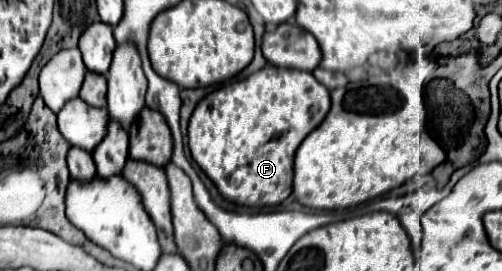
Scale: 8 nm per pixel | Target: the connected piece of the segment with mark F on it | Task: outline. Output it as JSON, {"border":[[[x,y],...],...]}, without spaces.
{"border":[[[267,64],[241,82],[207,94],[189,120],[189,152],[223,198],[241,206],[277,206],[291,194],[293,158],[303,138],[327,116],[330,93],[311,72]]]}

